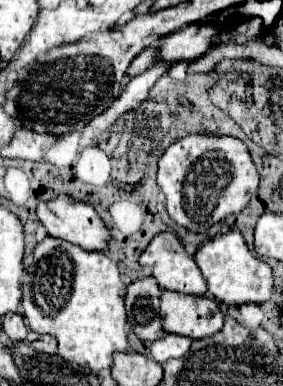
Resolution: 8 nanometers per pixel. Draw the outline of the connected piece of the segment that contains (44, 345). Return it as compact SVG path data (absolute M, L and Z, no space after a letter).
M49 335L39 337L39 339L33 341L31 345L33 345L35 351L41 351L41 353L49 353L49 355L55 355L55 353L57 353L57 341L55 341L53 337L49 337Z

